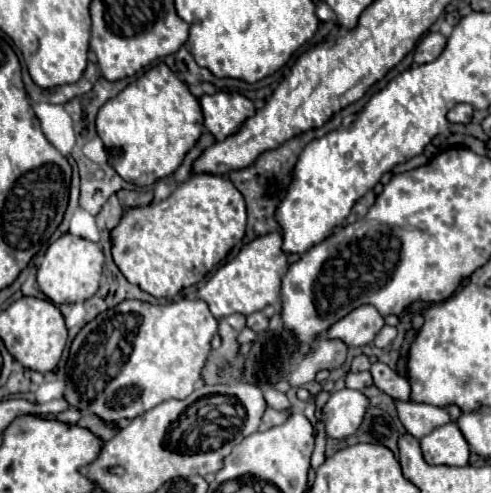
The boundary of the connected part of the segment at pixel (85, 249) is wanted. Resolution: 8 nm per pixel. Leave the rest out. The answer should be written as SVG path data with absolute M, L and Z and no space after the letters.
M65 233L55 243L49 245L49 249L37 269L37 285L57 305L87 301L89 297L95 295L95 291L99 287L99 281L103 275L103 263L105 263L105 255L103 255L99 243Z

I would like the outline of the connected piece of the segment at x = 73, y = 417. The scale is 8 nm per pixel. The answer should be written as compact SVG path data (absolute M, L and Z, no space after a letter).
M67 409L67 411L63 411L63 413L57 413L57 415L39 415L41 419L53 419L53 421L63 421L63 423L75 423L79 417L81 417L81 413L77 411L77 409Z

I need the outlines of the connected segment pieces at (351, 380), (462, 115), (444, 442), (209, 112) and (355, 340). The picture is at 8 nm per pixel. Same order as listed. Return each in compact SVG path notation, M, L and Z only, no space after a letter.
M369 371L349 373L349 375L347 375L347 387L349 387L349 389L361 391L361 389L365 389L365 387L369 387L369 385L373 385L373 377L371 377Z
M465 103L455 105L455 107L449 111L449 115L447 115L447 119L449 119L451 123L469 123L471 117L473 117L473 107L471 107L471 105L465 105Z
M445 423L419 439L429 465L467 465L469 445L455 423Z
M219 91L213 95L203 95L199 103L205 115L205 127L217 141L237 133L241 123L255 113L255 105L239 93Z
M361 305L337 321L327 331L327 339L339 339L347 347L361 347L371 343L383 325L385 321L373 305Z

